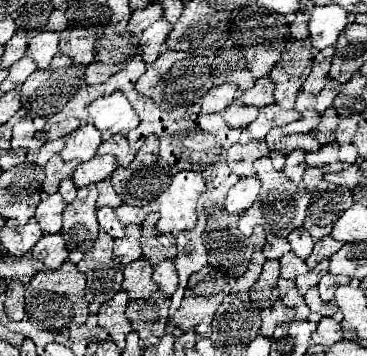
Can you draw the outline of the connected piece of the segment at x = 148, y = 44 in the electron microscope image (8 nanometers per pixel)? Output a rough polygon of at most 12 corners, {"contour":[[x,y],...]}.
{"contour":[[158,20],[140,36],[140,56],[152,64],[172,24]]}

